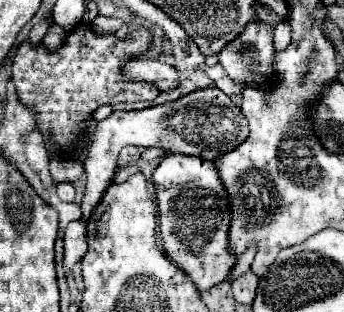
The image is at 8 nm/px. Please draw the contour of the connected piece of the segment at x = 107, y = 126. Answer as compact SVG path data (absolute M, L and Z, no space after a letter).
M218 87L198 89L194 93L184 95L178 101L170 101L164 105L148 107L142 111L114 111L112 117L104 119L96 127L96 137L88 149L86 159L82 161L86 169L86 189L82 195L82 219L88 221L94 207L100 203L106 187L112 183L114 163L124 145L142 145L142 147L158 147L168 153L184 153L196 155L202 159L218 159L230 151L234 151L248 137L248 119L242 115L240 107L236 107L230 97Z

